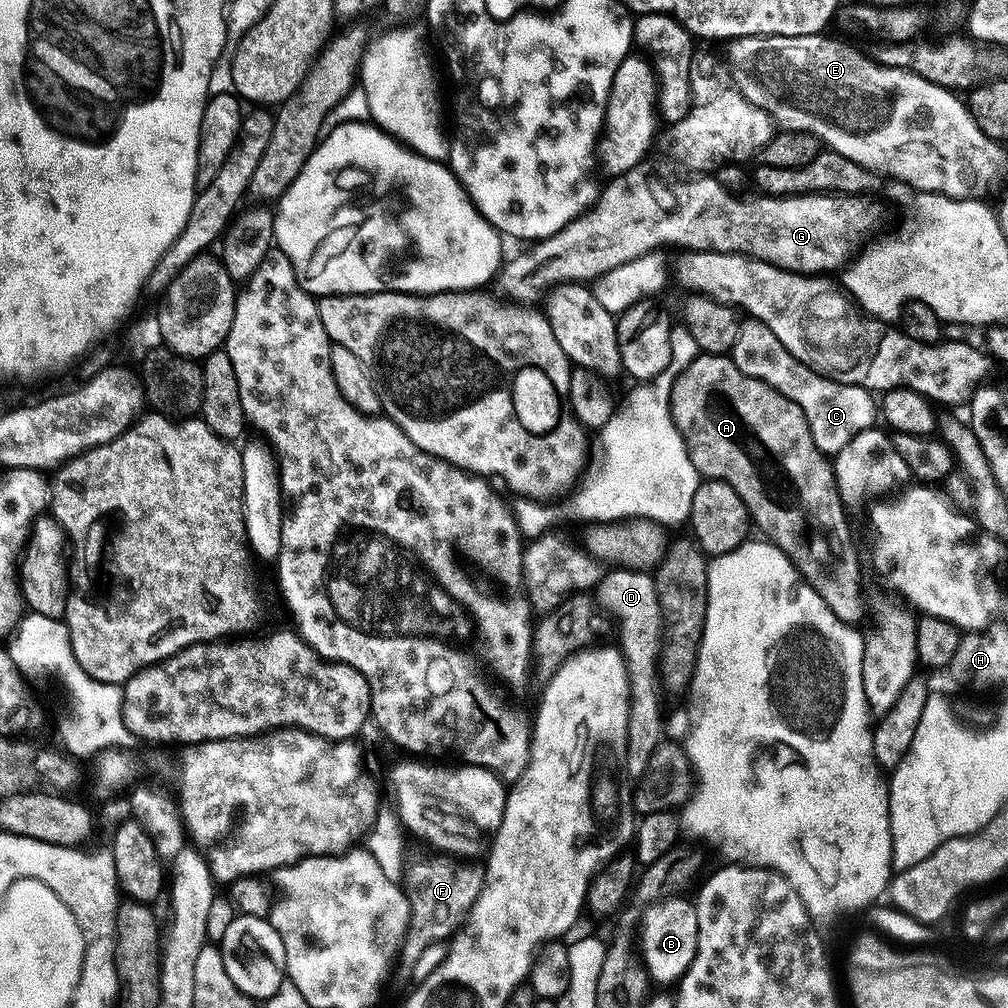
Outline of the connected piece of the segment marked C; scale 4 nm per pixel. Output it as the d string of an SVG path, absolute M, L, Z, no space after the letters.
M745 319L734 342L730 359L750 378L758 378L790 398L804 412L812 431L816 449L835 454L862 430L873 427L878 420L878 400L871 391L858 385L842 385L828 377L819 376L794 358L774 336L769 326L755 319Z

